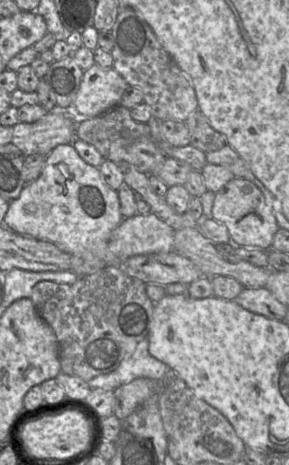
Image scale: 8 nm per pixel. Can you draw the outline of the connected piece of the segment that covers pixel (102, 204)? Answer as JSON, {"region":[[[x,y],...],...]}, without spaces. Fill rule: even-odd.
{"region":[[[70,143],[58,145],[46,156],[40,176],[9,202],[3,225],[53,243],[71,255],[71,269],[66,271],[84,277],[106,267],[110,235],[123,219],[117,191],[104,183],[99,168],[86,163]]]}

